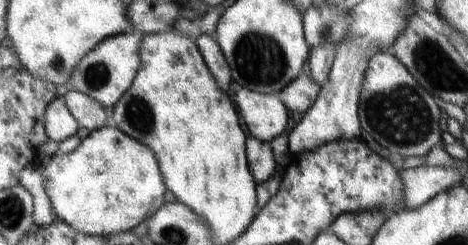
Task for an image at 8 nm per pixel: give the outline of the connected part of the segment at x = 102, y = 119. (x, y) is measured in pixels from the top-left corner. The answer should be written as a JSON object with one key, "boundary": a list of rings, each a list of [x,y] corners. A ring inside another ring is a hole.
{"boundary":[[[68,91],[64,95],[67,109],[78,121],[79,127],[91,132],[112,124],[110,110],[104,108],[96,99],[80,91]]]}

